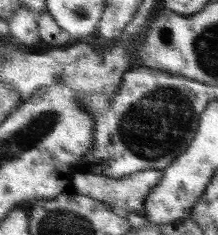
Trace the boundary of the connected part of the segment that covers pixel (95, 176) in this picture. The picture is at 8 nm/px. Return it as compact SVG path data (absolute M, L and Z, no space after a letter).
M161 169L136 171L125 177L109 177L101 173L80 170L73 177L70 188L77 194L102 201L122 214L133 211L144 216L142 203L146 195L163 177Z

